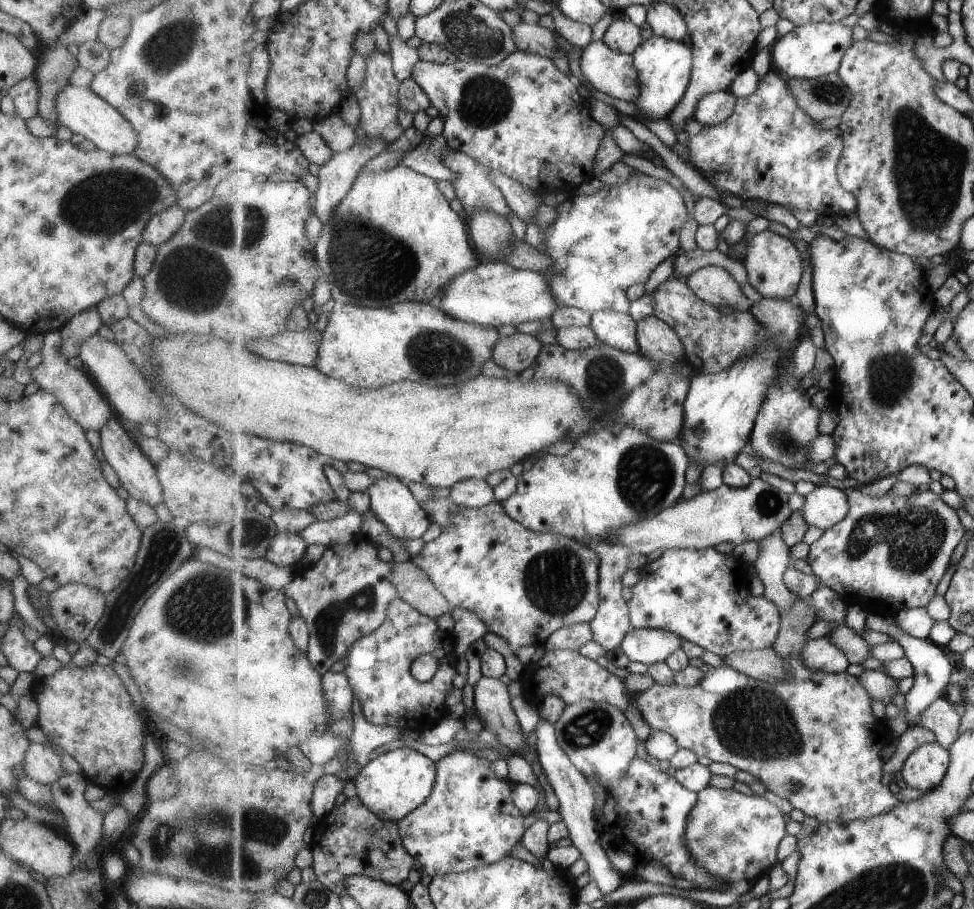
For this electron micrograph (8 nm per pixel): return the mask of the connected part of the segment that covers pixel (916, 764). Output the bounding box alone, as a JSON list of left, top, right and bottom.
[901,740,950,792]

